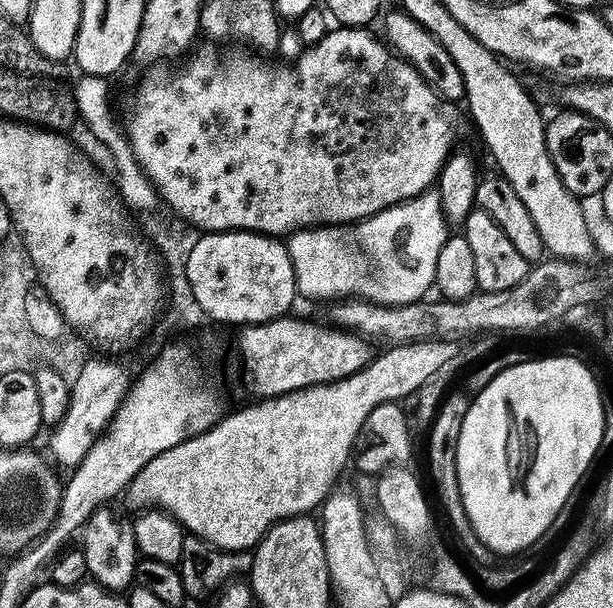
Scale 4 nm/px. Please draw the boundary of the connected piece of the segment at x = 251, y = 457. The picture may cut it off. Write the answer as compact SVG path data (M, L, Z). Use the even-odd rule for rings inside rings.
M429 339L427 341L409 342L403 345L389 346L379 356L374 355L369 363L365 365L359 372L353 373L343 380L327 382L323 385L308 386L303 389L295 389L283 396L258 399L251 402L251 405L239 409L231 414L226 413L220 422L217 422L206 433L197 434L193 438L188 438L183 444L179 444L175 448L171 448L167 452L163 452L159 456L155 456L155 460L151 460L144 466L142 470L133 477L132 482L127 487L127 495L135 505L141 506L137 508L160 508L166 514L173 515L182 527L191 533L194 537L202 538L205 542L211 543L213 546L219 547L221 550L250 550L256 547L263 535L275 523L287 519L300 517L313 511L316 511L329 497L332 490L336 487L336 480L341 470L346 466L348 460L350 463L357 437L361 433L363 420L371 414L379 403L401 402L418 390L418 386L427 380L428 376L437 372L439 368L447 364L448 360L458 357L459 346L454 339Z

